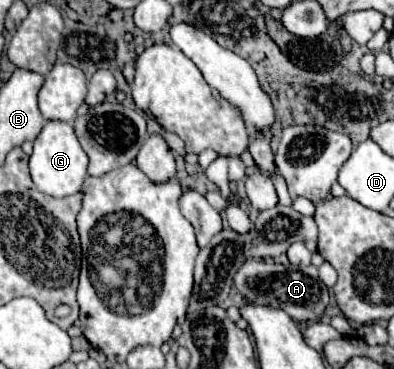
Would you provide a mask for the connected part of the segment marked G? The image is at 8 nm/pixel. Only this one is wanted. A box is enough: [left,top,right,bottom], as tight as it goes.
[29,120,87,198]

